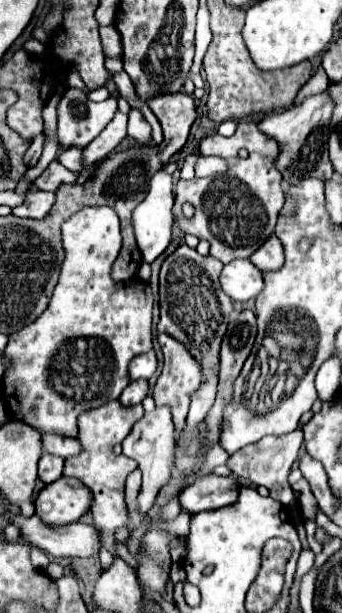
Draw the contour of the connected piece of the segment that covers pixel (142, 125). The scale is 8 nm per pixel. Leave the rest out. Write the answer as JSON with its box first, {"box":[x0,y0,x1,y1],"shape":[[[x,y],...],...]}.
{"box":[127,109,151,145],"shape":[[[137,109],[129,111],[129,125],[127,125],[127,135],[135,139],[139,145],[149,145],[151,143],[151,129],[149,123],[141,117]]]}

